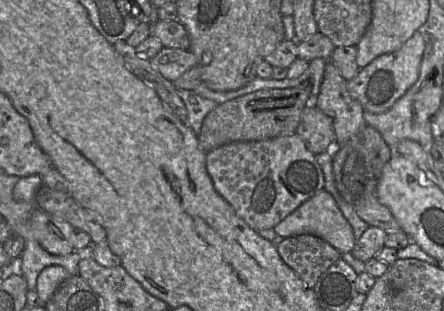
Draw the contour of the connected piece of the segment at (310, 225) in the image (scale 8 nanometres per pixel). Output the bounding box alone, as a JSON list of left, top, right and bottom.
[273,189,356,255]

